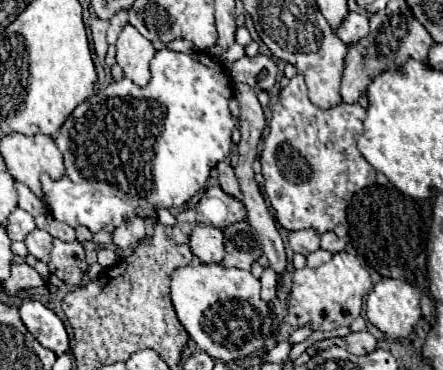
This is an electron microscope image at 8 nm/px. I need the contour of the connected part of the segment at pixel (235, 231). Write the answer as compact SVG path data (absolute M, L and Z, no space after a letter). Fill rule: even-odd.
M247 220L237 222L229 228L225 228L223 232L225 232L227 254L225 254L225 260L221 262L221 266L251 270L251 264L263 254L263 246L259 242L257 232L251 228L251 224ZM249 246L251 246L251 254L249 254Z

